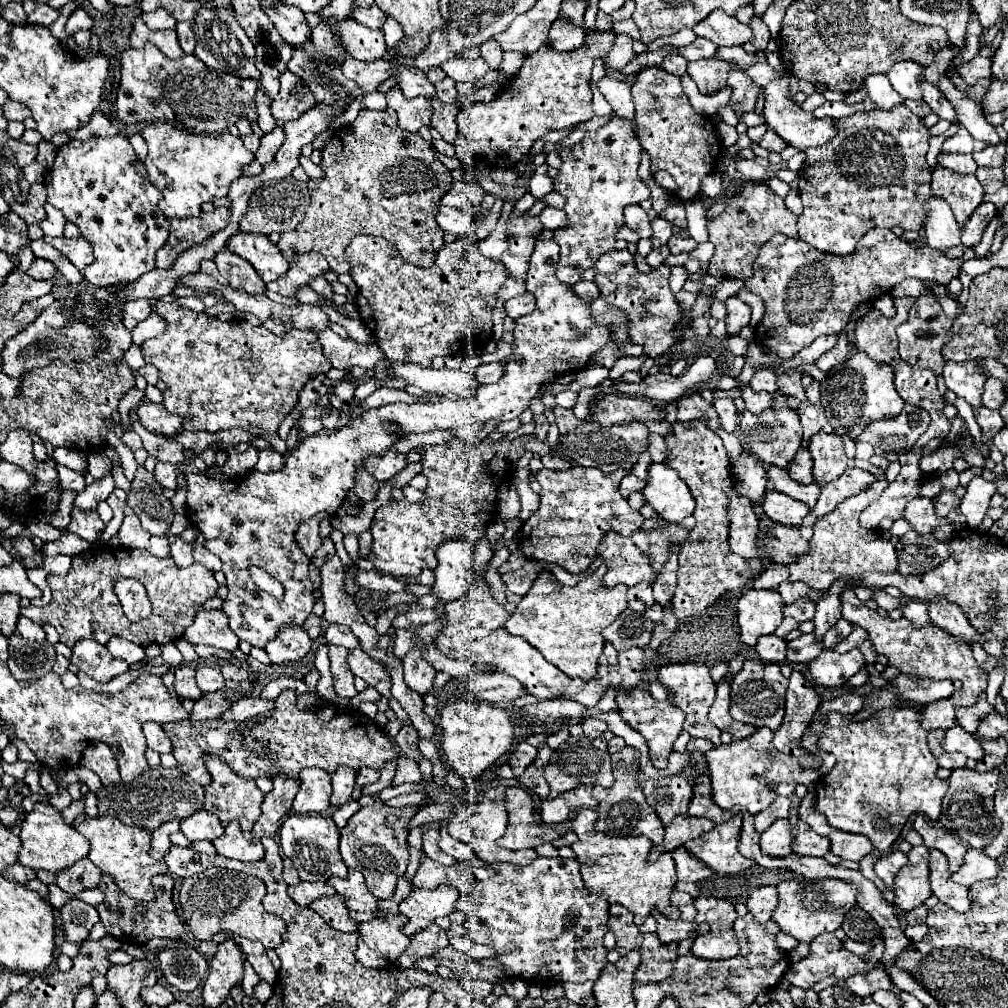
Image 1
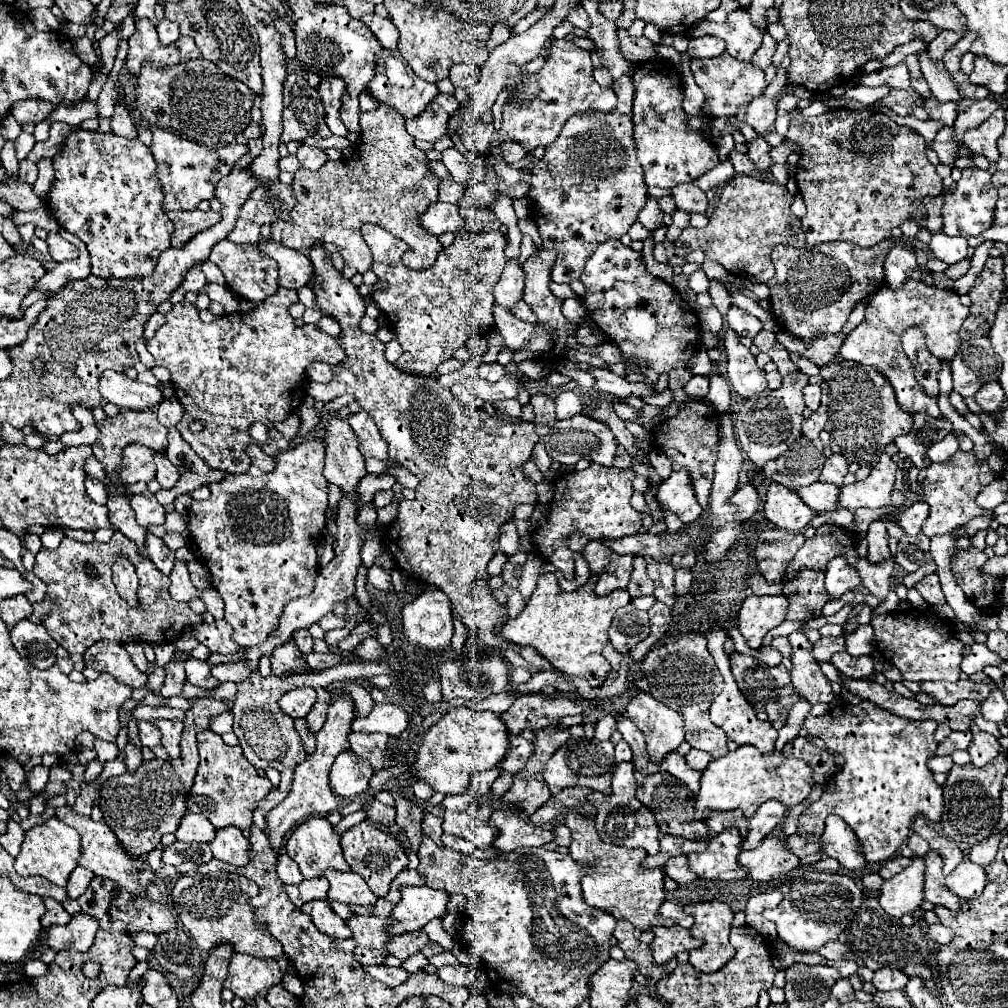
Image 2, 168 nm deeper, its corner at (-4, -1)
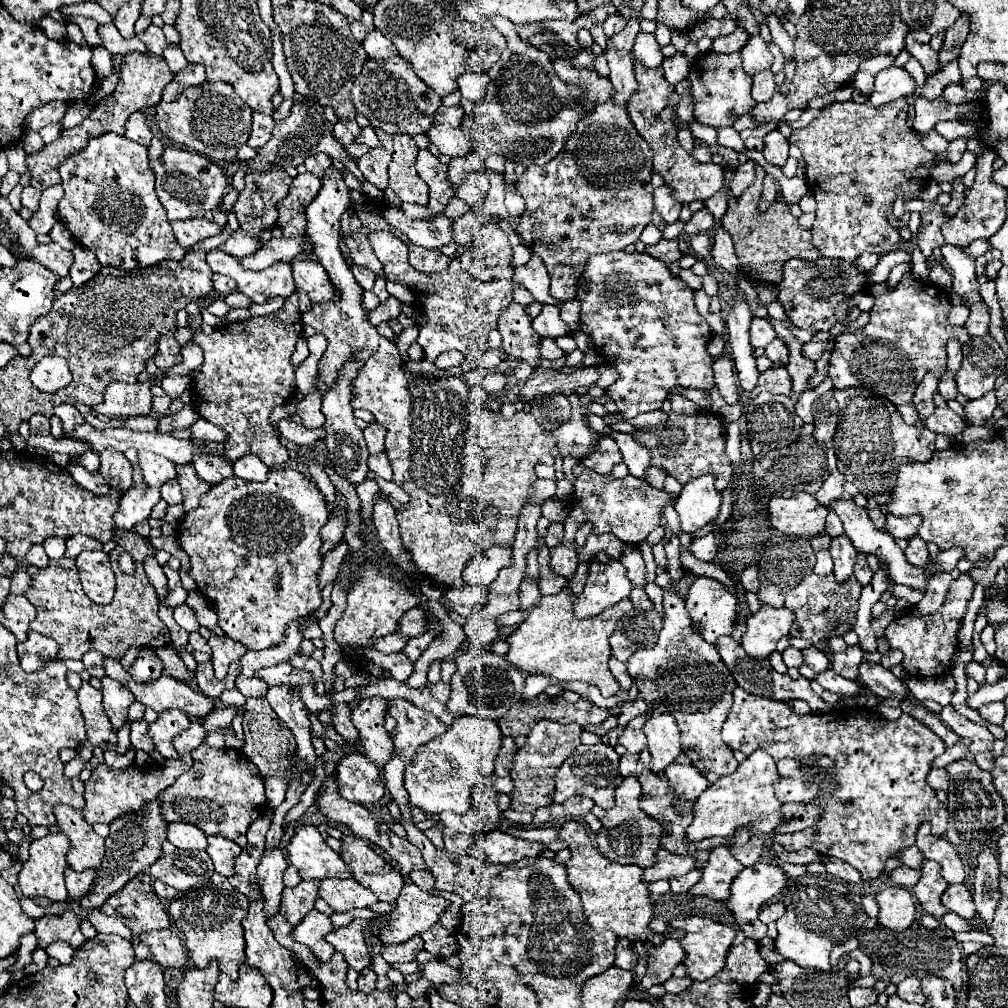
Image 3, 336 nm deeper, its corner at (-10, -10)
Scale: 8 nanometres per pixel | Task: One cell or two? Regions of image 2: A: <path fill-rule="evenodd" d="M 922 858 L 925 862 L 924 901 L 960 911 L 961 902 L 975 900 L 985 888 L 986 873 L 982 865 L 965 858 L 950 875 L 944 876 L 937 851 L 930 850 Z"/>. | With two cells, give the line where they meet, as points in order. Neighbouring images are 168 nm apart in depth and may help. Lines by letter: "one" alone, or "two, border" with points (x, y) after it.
A: two, border (945, 876), (944, 886), (961, 901)

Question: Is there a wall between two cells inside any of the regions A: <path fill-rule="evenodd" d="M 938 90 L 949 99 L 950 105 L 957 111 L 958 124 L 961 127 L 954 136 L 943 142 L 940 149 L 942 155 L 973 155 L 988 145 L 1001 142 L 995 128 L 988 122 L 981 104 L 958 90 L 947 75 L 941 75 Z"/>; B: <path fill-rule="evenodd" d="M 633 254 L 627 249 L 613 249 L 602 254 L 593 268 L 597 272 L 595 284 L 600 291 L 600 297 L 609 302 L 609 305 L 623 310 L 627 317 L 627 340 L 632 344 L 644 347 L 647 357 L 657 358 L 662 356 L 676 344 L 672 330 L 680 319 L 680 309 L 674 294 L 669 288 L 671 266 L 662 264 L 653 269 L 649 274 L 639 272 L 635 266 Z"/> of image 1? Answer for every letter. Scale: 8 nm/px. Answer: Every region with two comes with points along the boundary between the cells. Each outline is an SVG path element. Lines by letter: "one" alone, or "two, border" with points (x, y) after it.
A: two, border (961, 128), (964, 128), (974, 138), (983, 141), (987, 145)
B: one

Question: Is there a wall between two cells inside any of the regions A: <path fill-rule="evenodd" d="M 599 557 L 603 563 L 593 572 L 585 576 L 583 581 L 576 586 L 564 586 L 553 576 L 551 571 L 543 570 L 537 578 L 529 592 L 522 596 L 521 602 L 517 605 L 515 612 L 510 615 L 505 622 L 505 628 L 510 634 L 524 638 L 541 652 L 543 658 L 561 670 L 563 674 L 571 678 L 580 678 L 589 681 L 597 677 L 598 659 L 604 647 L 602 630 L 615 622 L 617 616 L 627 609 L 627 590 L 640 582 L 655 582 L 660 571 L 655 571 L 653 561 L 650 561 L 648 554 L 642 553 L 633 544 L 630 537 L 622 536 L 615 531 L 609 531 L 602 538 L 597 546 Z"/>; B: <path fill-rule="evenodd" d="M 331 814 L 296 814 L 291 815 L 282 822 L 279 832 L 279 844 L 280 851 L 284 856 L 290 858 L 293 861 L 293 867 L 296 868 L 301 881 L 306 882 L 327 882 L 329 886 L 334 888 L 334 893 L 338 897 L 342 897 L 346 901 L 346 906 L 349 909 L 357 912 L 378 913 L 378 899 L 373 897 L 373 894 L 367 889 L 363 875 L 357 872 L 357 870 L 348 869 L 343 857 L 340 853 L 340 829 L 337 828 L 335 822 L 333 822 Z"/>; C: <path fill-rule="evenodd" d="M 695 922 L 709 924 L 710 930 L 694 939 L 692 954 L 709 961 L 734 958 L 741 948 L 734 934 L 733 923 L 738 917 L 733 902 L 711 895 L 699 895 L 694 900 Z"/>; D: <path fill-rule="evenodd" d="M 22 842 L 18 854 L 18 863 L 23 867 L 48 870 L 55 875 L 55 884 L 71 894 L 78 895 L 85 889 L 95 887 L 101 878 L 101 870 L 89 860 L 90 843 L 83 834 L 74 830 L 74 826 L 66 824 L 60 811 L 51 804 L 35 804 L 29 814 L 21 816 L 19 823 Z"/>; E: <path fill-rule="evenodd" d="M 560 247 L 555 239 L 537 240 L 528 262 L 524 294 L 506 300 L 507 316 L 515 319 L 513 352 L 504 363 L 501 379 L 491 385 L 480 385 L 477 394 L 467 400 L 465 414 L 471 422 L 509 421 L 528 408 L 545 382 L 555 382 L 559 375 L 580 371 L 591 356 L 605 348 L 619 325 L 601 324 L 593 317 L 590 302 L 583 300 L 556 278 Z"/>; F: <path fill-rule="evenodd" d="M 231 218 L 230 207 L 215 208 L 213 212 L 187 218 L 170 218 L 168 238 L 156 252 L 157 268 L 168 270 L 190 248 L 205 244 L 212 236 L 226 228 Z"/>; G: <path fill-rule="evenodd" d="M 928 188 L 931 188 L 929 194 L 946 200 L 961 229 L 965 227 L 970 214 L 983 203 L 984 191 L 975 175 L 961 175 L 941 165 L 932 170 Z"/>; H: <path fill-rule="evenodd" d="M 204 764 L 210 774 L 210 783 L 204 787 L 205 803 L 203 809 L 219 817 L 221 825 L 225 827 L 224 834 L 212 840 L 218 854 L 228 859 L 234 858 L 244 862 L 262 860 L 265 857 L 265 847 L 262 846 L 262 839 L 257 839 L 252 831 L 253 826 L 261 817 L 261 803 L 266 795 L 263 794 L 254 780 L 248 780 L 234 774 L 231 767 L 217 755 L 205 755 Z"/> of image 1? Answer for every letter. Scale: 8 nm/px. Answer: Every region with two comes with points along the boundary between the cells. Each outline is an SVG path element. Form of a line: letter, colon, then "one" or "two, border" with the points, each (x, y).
A: two, border (604, 562), (606, 571), (601, 579), (603, 583), (610, 587), (621, 583), (627, 587)
B: two, border (348, 869), (344, 878), (334, 875), (326, 881)
C: one
D: two, border (87, 857), (77, 859), (71, 865), (54, 874)
E: two, border (526, 291), (532, 295), (535, 305), (529, 313), (515, 319)
F: one
G: one
H: two, border (225, 827), (232, 820), (235, 820), (243, 830), (251, 831)

